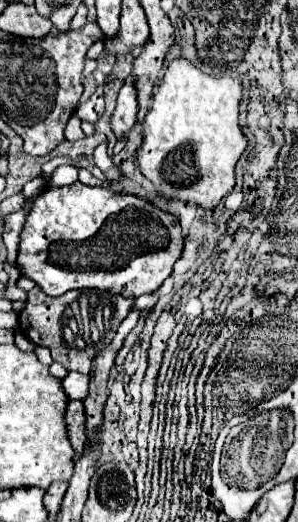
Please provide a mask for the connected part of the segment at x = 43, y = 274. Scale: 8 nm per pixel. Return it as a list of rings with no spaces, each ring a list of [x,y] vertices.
[[[81,182],[61,188],[47,188],[35,198],[33,210],[21,232],[19,256],[21,274],[29,276],[49,296],[61,296],[73,288],[97,288],[125,298],[137,298],[141,294],[155,292],[165,278],[173,272],[173,264],[183,252],[183,238],[179,220],[167,212],[153,208],[149,202],[131,196],[117,194],[101,188],[91,188]]]

